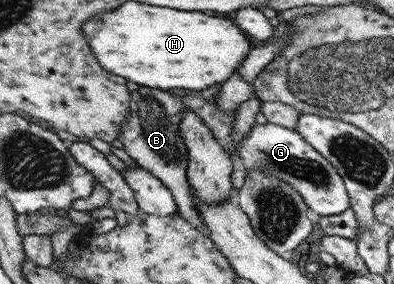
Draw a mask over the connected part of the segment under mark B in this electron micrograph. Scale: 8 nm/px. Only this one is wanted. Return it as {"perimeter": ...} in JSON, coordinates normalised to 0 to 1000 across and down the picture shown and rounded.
{"perimeter":[[[358,303],[348,320],[335,324],[335,366],[330,419],[320,419],[297,493],[310,496],[317,532],[348,581],[368,592],[368,602],[386,606],[398,630],[411,634],[444,690],[454,722],[449,750],[467,761],[480,785],[487,785],[515,827],[530,831],[515,761],[497,729],[495,690],[487,683],[485,651],[477,644],[477,532],[457,465],[457,433],[470,394],[495,394],[538,461],[551,489],[576,486],[591,447],[591,387],[569,398],[558,387],[553,345],[563,303],[538,303],[510,324],[485,324],[475,338],[434,331],[434,320],[404,317]]]}

